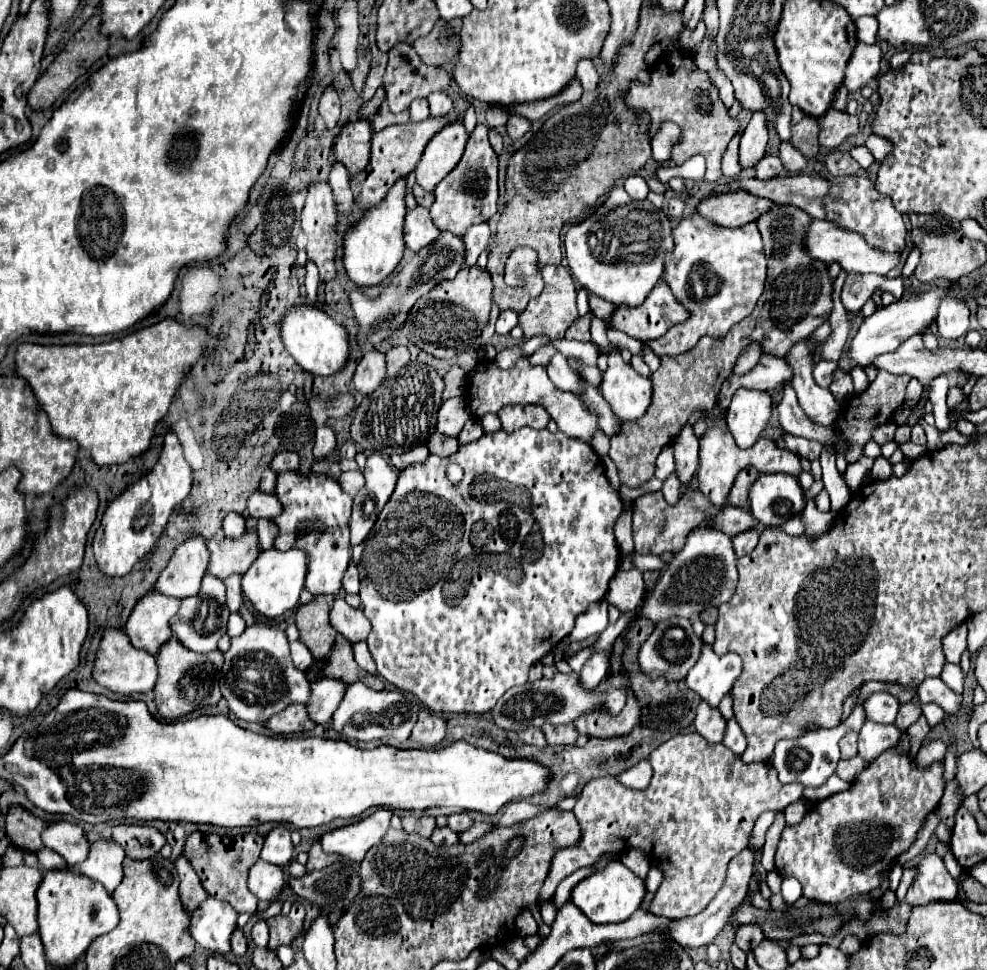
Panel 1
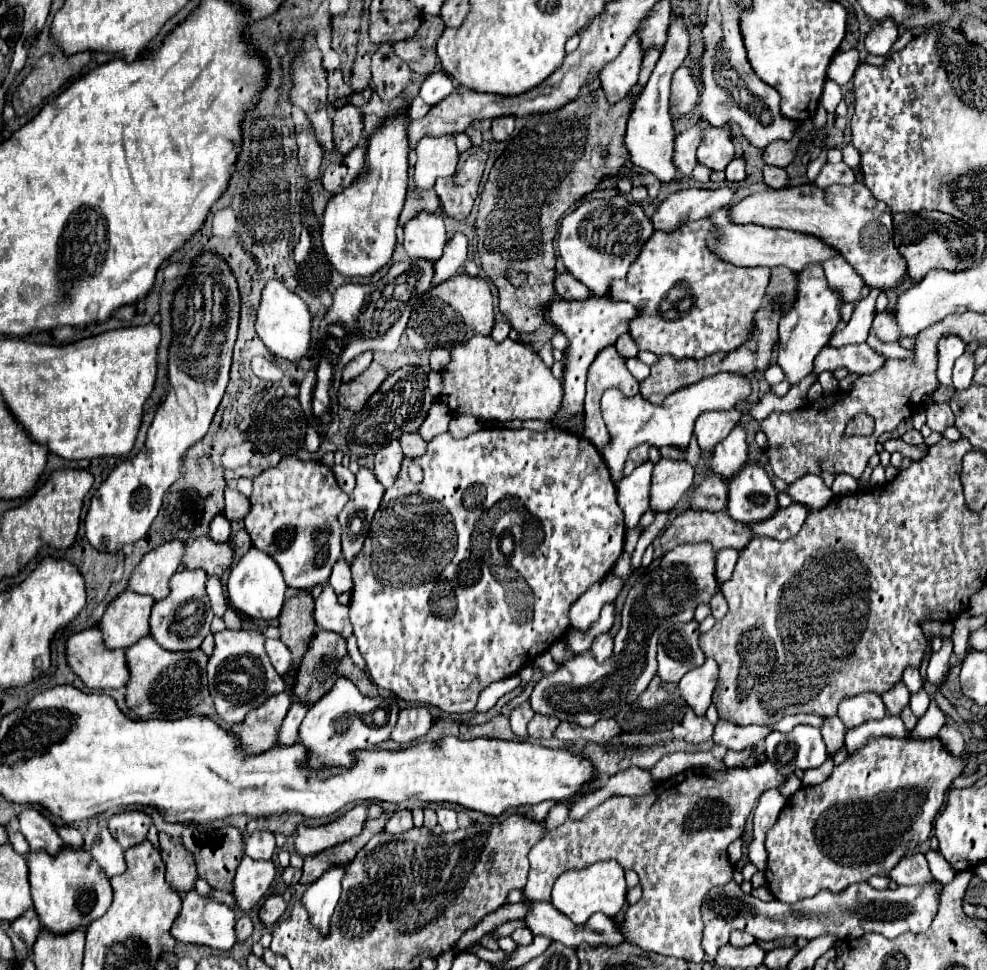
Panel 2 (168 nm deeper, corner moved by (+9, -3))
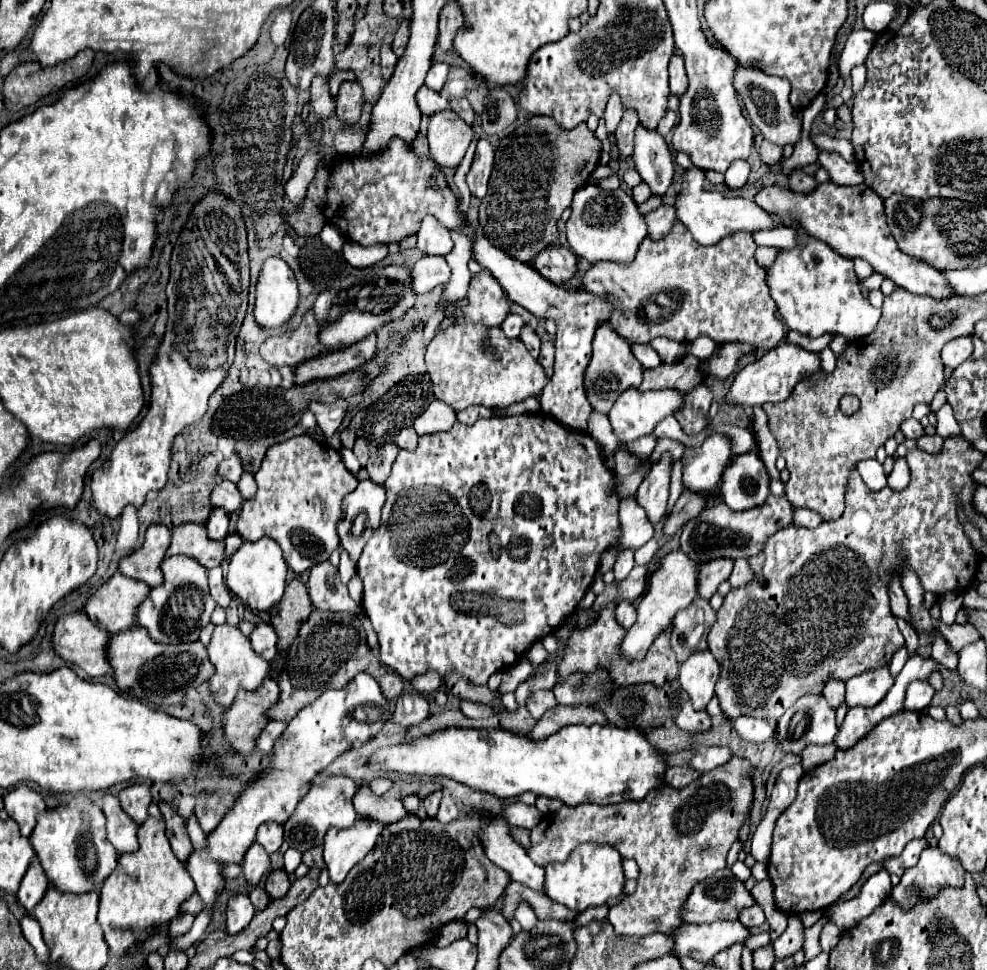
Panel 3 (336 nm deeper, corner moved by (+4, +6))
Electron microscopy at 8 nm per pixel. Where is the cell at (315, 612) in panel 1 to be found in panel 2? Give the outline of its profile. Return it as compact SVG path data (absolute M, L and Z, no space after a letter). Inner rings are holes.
M300 590L298 594L284 600L284 610L278 618L278 630L280 640L286 644L286 648L292 654L292 660L300 660L300 656L308 648L308 640L314 634L314 620L312 620L312 608L314 598L308 594L308 590Z

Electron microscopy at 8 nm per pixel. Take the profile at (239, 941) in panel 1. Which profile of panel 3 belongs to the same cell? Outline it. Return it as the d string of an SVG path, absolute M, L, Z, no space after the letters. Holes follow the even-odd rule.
M255 887L255 889L249 893L249 899L251 899L251 905L255 907L255 911L263 911L263 909L269 905L267 893L265 893L265 889L261 889L261 887Z

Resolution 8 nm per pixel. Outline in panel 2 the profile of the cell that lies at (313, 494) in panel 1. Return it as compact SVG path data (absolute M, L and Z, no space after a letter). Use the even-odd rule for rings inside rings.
M282 458L276 466L254 478L250 512L244 516L252 546L272 556L282 568L284 582L294 590L312 588L330 578L332 566L340 560L338 512L348 496L338 486L332 468L314 460Z

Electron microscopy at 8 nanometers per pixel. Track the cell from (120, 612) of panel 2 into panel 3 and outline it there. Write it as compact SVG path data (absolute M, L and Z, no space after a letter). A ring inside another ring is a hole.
M115 573L93 597L87 599L85 613L97 627L115 635L135 627L135 611L139 603L147 599L147 591L151 591L151 587L145 583Z

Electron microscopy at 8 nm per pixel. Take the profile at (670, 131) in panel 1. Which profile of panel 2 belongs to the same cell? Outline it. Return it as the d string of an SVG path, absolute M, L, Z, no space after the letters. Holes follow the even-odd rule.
M680 16L672 18L668 40L664 44L662 56L642 90L642 96L638 96L630 118L628 118L628 130L626 130L626 148L630 154L630 162L642 170L652 172L660 182L672 182L676 180L676 168L672 164L674 154L674 128L672 128L672 116L668 110L668 96L670 96L670 78L678 66L682 66L684 58L688 56L688 30Z

